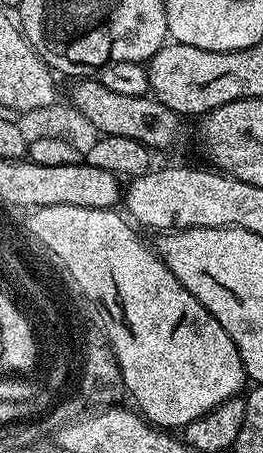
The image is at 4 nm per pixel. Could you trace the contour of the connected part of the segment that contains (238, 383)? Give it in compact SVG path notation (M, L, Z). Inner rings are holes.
M49 205L48 207L36 207L28 214L31 216L27 219L26 230L39 247L40 245L48 247L48 249L59 258L59 263L67 270L68 277L71 278L89 298L96 299L96 301L103 306L103 311L107 314L108 319L108 322L106 321L105 323L108 341L112 347L113 353L116 355L116 361L119 363L126 394L128 396L131 394L132 397L135 398L136 404L134 403L134 406L138 408L143 418L146 419L148 423L160 429L176 429L175 427L185 429L190 423L200 419L202 415L208 415L217 405L221 405L227 399L236 398L236 396L244 390L243 383L245 384L245 374L243 372L243 361L237 351L237 345L233 345L229 333L225 333L225 329L221 329L221 325L209 314L205 309L205 305L201 305L201 301L197 301L197 297L193 297L193 293L189 293L189 289L185 289L185 285L181 285L181 281L177 281L177 277L173 277L169 265L165 265L165 261L159 256L158 251L153 249L152 244L150 242L146 243L146 241L138 235L140 232L136 230L122 214L119 216L117 212L118 210L115 209L89 209L88 207L78 207L77 205Z

